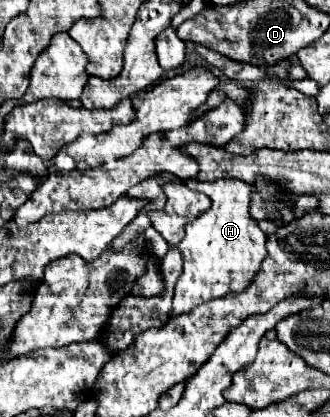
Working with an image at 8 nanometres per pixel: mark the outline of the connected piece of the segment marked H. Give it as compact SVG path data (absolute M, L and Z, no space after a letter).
M189 178L185 184L191 190L207 194L213 204L203 216L199 216L195 228L191 228L191 222L185 226L185 238L177 244L183 256L183 274L175 284L173 310L169 312L169 320L193 310L193 306L203 302L215 300L229 292L245 290L245 286L249 286L253 280L253 274L261 268L263 258L267 256L267 236L261 232L249 212L251 184L237 178L221 178L215 182Z

